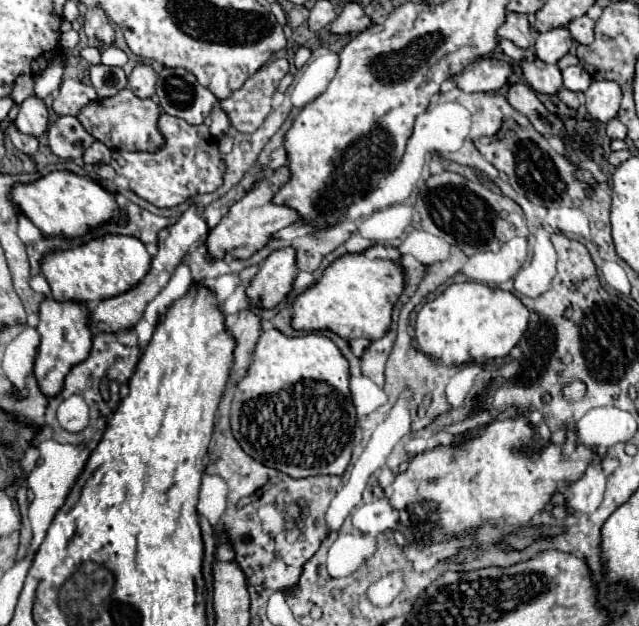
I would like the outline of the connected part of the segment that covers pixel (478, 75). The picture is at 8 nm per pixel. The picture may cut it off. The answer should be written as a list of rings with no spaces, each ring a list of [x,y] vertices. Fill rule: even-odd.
[[[483,57],[477,59],[471,69],[453,75],[453,81],[463,91],[499,91],[513,79],[513,67],[507,61]]]

